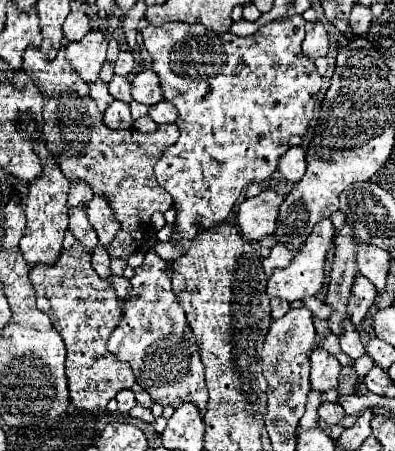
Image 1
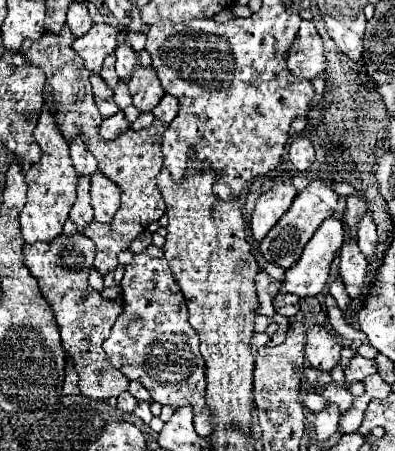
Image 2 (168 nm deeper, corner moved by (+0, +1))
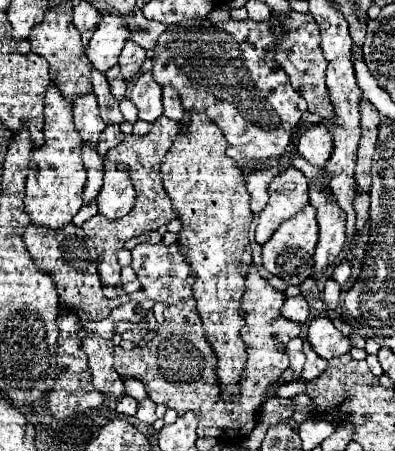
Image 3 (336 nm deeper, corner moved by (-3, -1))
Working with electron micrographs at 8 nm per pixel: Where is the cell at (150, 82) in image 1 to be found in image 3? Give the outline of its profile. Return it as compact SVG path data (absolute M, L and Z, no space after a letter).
M143 73L131 91L131 101L139 109L139 119L147 123L155 123L157 117L163 115L161 107L161 85L153 79L151 73Z

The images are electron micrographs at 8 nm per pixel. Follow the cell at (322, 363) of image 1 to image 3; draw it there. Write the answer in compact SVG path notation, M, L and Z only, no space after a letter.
M315 317L309 323L307 339L313 345L313 351L323 359L341 357L351 349L349 339L339 329L335 329L329 317Z

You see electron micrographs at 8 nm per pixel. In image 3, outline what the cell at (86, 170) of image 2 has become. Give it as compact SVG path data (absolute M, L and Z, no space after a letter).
M89 91L87 95L81 95L73 101L73 115L75 115L75 125L77 131L81 133L85 143L91 143L93 147L97 147L99 135L103 133L103 129L107 127L99 115L99 105L97 105L97 97L93 95L93 91Z

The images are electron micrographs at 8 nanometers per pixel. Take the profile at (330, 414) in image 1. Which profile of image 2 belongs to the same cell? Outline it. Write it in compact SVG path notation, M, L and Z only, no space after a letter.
M306 393L306 397L304 397L304 405L310 409L310 413L320 413L322 407L328 405L328 401L326 401L324 397L316 395L316 393Z

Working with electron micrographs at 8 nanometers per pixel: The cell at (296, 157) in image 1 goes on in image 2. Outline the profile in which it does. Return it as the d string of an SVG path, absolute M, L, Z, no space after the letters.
M298 137L294 139L294 143L290 145L290 163L300 171L308 171L314 163L314 147L306 137Z

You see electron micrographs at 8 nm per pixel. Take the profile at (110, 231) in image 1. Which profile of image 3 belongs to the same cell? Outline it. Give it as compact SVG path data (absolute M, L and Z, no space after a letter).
M105 159L105 183L97 197L99 213L107 219L125 217L135 205L135 187L129 177L129 167Z

